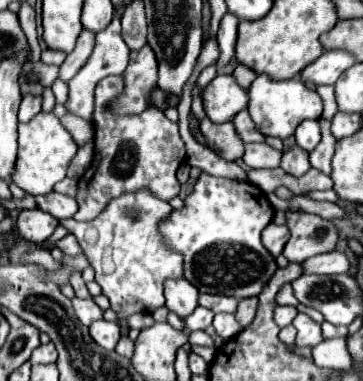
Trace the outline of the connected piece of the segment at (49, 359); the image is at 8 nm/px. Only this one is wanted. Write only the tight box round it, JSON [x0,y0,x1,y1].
[30,343,58,365]

